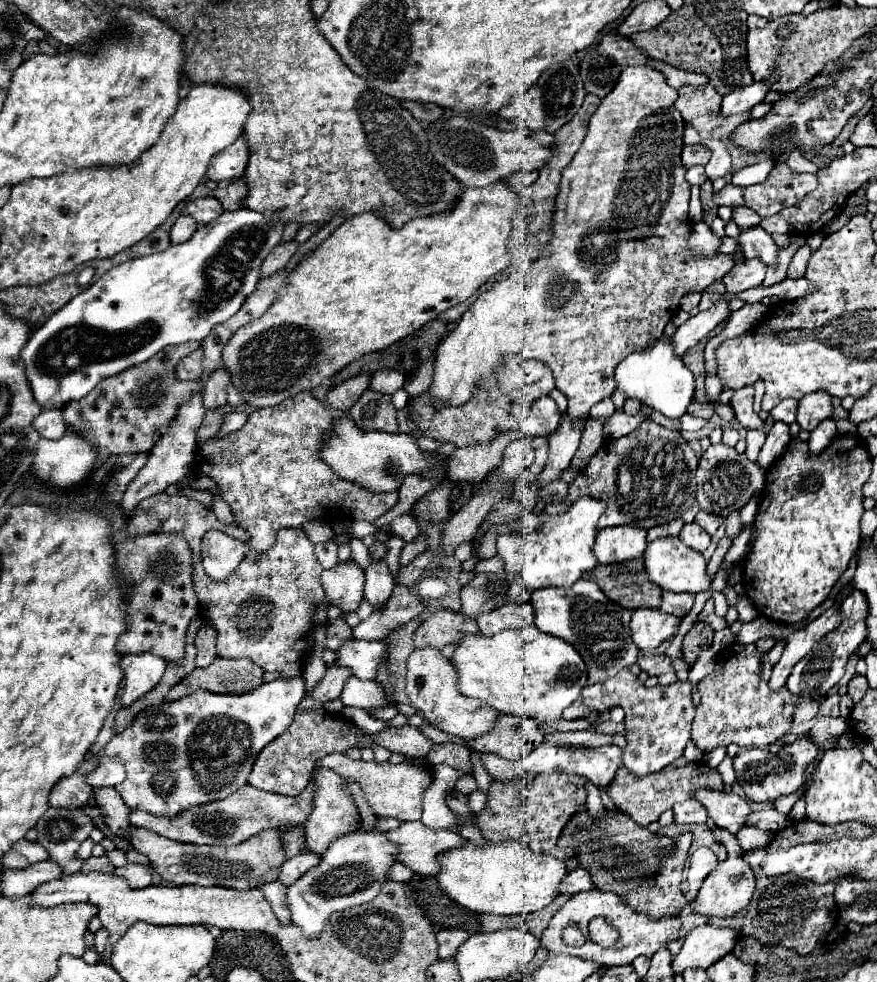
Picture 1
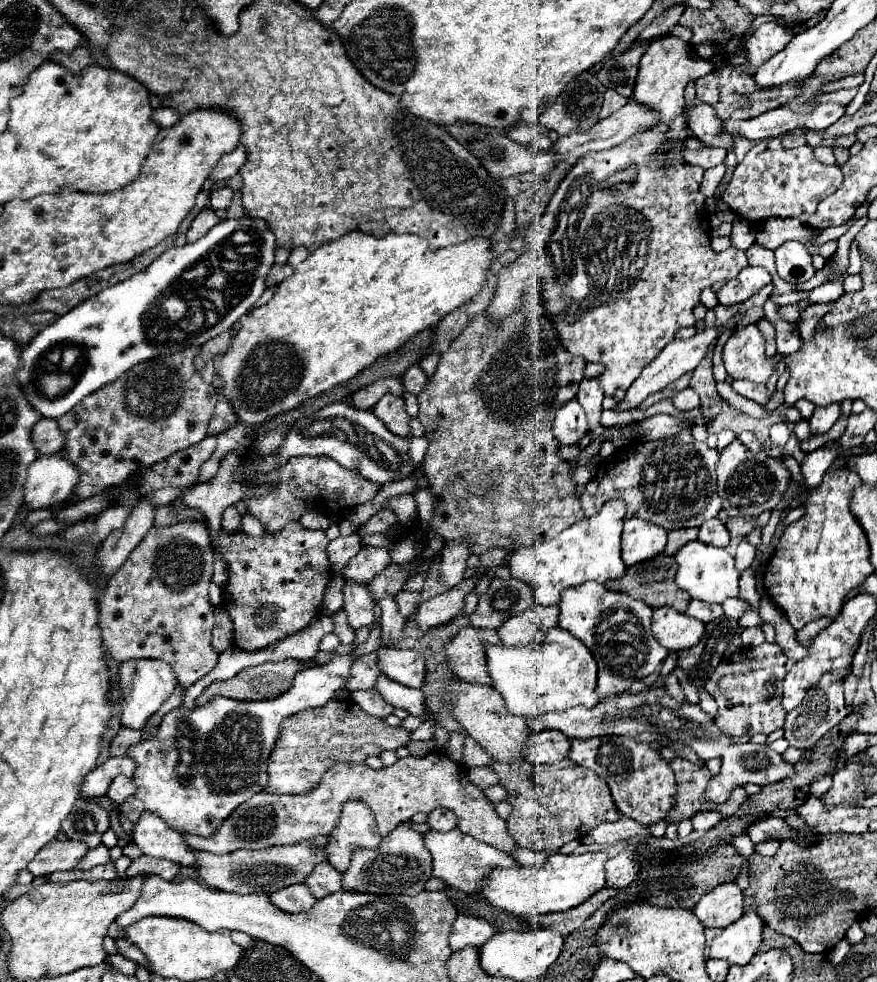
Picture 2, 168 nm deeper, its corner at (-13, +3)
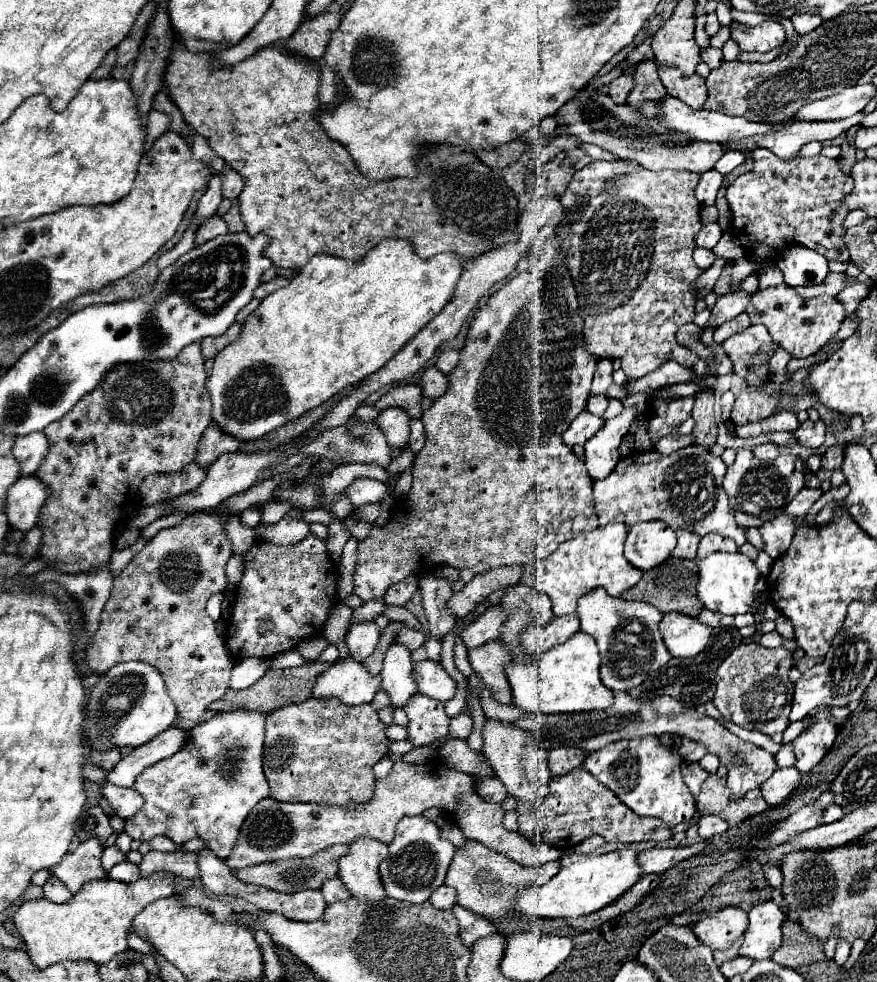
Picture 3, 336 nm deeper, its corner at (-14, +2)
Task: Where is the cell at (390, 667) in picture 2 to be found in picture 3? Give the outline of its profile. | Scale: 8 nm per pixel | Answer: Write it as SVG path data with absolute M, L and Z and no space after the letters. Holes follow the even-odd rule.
M424 660L414 666L414 680L420 694L440 702L452 700L458 690L458 684L446 674L446 670L432 660Z

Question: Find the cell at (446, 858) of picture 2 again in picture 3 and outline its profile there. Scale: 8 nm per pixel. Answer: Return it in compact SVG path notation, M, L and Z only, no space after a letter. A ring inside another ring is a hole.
M468 840L466 846L458 848L454 854L454 860L446 874L446 886L456 890L458 904L462 908L472 910L474 914L480 914L482 918L502 920L502 918L514 914L516 894L524 886L542 886L544 882L548 882L552 876L558 874L560 866L562 866L560 862L548 862L538 868L526 868L526 866L520 866L520 864L504 858L504 854L488 850L480 842Z

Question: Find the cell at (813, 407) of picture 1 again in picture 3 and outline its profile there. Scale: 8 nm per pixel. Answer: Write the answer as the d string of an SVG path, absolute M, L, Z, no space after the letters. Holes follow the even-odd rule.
M806 420L802 422L796 430L794 430L794 438L806 446L806 448L820 448L824 444L824 436L826 436L826 426L822 420L818 422L812 422L812 420Z

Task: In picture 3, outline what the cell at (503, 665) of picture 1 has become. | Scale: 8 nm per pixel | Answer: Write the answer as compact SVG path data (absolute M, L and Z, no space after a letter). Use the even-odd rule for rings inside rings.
M578 632L568 642L554 646L536 660L526 664L508 664L508 680L512 686L514 704L520 710L536 714L570 714L604 710L612 706L614 692L600 680L600 654L596 640L584 632Z

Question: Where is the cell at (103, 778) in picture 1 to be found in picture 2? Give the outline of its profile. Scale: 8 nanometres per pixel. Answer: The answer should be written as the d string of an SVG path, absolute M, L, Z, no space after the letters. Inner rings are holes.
M115 777L115 781L111 781L107 797L115 803L123 803L127 797L131 797L135 793L135 781L131 777Z

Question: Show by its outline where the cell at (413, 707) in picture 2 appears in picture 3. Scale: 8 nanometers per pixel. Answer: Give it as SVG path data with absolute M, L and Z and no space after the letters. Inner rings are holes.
M416 694L412 702L406 704L404 712L410 718L406 740L412 742L412 746L434 744L450 732L450 718L444 712L444 704L438 700Z

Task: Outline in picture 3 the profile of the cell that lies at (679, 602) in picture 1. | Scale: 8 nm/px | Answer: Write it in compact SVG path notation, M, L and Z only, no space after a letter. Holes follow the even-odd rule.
M702 610L702 614L698 616L698 620L700 622L704 622L704 624L708 624L708 626L712 626L712 628L728 628L728 626L734 626L734 618L732 616L722 616L722 614L716 614L716 612L712 612L712 610Z

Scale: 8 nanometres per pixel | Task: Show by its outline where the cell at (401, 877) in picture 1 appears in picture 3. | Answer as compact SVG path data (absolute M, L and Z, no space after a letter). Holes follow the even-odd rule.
M440 886L440 890L436 890L436 894L432 894L430 902L438 910L450 910L456 904L456 892L450 886Z

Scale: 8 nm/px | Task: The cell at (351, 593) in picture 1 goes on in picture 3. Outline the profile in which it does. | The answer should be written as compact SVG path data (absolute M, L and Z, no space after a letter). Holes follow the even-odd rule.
M376 622L352 624L346 634L346 646L350 650L350 656L356 662L364 662L364 658L368 658L376 650L378 638L380 638L380 630Z

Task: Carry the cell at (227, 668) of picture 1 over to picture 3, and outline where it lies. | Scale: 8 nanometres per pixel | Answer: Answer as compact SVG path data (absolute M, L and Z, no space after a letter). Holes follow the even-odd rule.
M310 662L306 666L298 668L286 668L286 670L276 670L276 672L266 672L256 684L252 684L246 690L226 690L224 698L212 702L208 708L212 712L232 712L232 710L258 710L258 712L272 712L276 708L288 706L288 704L298 704L308 698L312 698L312 686L324 670L328 670L328 662Z

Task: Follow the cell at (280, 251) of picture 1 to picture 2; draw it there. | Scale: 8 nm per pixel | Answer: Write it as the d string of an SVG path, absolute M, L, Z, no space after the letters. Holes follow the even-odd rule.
M287 263L285 265L273 265L271 273L267 277L267 285L277 285L277 283L285 281L291 275L293 275L293 267L291 265L287 265Z

